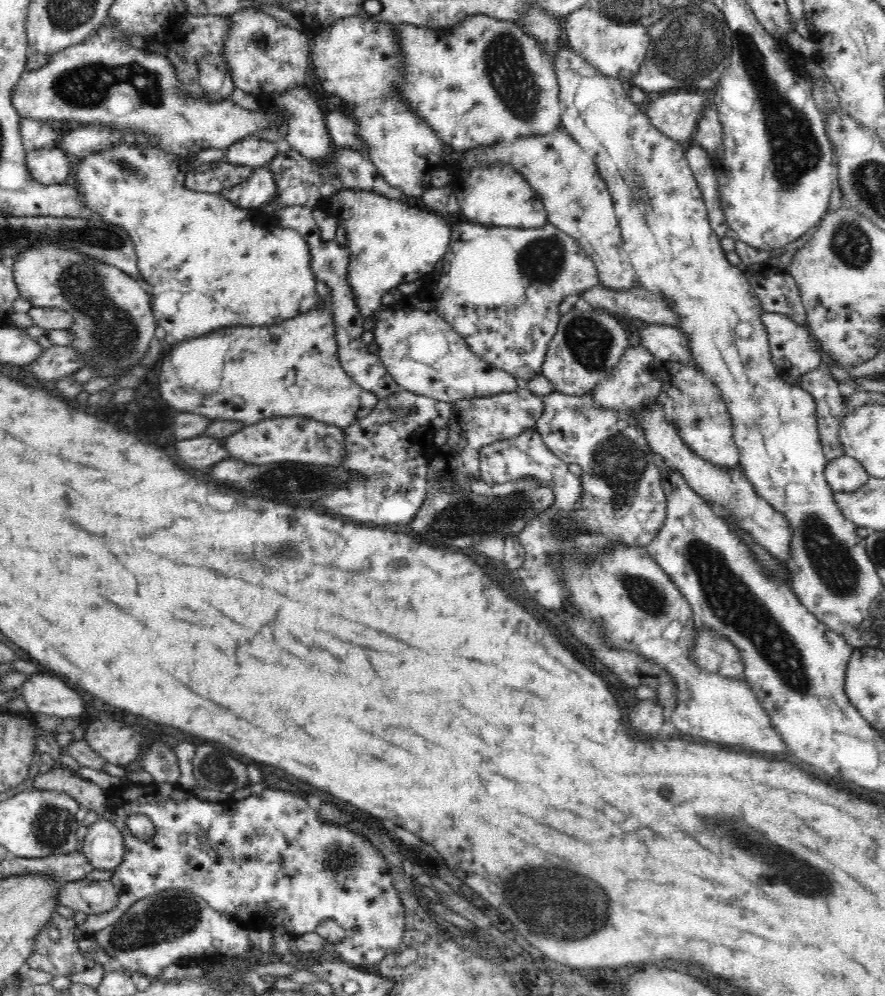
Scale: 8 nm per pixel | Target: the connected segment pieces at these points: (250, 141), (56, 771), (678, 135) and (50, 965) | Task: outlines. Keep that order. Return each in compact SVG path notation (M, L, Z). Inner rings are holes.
M248 136L225 149L224 158L229 163L249 166L256 170L268 166L280 147L282 146L276 142Z
M56 765L48 772L38 773L32 779L32 784L34 789L69 794L76 802L79 802L79 808L94 810L98 817L102 817L109 808L104 788L83 779L79 774L63 766Z
M667 92L644 104L644 112L652 125L679 143L693 142L702 110L707 103L705 92Z
M59 905L56 908L52 920L48 920L48 924L40 930L34 954L26 960L25 967L40 969L56 976L68 976L72 973L84 972L84 970L94 968L95 962L82 956L85 943L78 943L78 940L75 942L76 915L76 912L66 906Z

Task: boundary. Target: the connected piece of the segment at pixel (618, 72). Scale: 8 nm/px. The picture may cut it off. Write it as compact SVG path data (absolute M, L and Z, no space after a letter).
M586 5L566 16L565 27L571 50L603 75L626 82L636 76L644 64L644 56L648 53L651 40L646 26L618 24Z

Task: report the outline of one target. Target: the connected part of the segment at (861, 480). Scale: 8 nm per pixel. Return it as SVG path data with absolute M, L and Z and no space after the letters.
M850 456L837 457L824 468L830 488L836 492L854 492L869 479L867 470Z

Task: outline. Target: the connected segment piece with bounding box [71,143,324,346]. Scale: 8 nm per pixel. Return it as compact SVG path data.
M118 143L106 150L90 153L87 157L72 159L71 182L83 194L83 204L87 210L106 222L111 222L120 228L123 228L132 239L137 256L137 267L146 281L153 289L151 296L160 296L168 290L178 290L182 292L182 298L186 300L180 306L180 328L164 328L166 330L165 340L168 344L176 345L184 340L198 338L202 334L208 334L222 328L222 326L236 326L236 324L248 324L248 326L272 326L272 324L282 324L285 320L294 318L299 314L308 312L312 307L319 305L324 301L324 297L316 292L316 277L310 267L310 249L306 239L296 229L282 228L274 220L268 220L264 223L252 218L250 209L243 209L236 206L230 200L224 198L221 193L210 194L209 192L192 192L186 189L185 176L188 170L188 164L184 157L176 154L168 154L162 149L151 147L150 145L130 145L130 143Z

